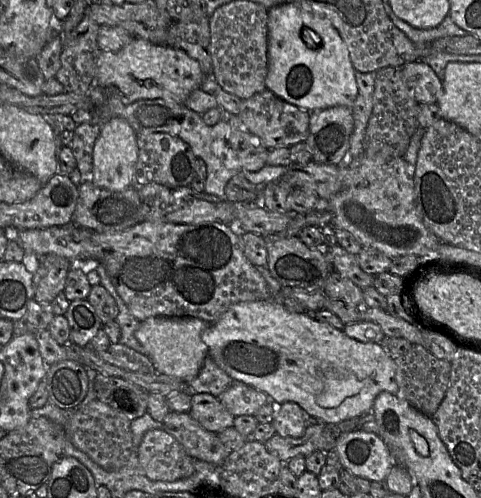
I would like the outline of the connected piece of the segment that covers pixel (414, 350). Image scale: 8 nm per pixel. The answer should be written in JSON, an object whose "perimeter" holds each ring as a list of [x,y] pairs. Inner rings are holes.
{"perimeter":[[[413,345],[403,355],[394,357],[396,364],[396,396],[408,401],[421,413],[432,416],[442,403],[450,383],[451,361],[437,358],[423,345]]]}

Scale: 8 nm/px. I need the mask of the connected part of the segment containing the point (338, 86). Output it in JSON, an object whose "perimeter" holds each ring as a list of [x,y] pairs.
{"perimeter":[[[281,3],[268,9],[268,70],[265,78],[269,89],[283,100],[308,112],[334,106],[351,108],[358,95],[356,70],[349,50],[337,29],[325,16],[295,3]]]}

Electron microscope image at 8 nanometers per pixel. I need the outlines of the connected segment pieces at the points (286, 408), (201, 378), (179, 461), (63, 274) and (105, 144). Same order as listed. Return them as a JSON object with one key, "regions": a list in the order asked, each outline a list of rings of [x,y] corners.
{"regions":[[[[285,402],[278,404],[276,416],[272,425],[276,434],[282,437],[301,437],[307,426],[316,421],[299,404],[295,402]]],[[[206,357],[199,374],[194,379],[184,382],[198,394],[205,393],[219,397],[233,381],[210,357]]],[[[163,429],[147,431],[137,448],[138,460],[153,481],[176,481],[194,472],[194,459]]],[[[57,255],[42,257],[39,267],[33,273],[33,299],[37,302],[51,302],[64,291],[71,262]]],[[[116,117],[104,124],[93,149],[93,169],[88,177],[91,182],[109,190],[123,190],[135,182],[135,167],[138,158],[137,135],[128,121]]]]}

